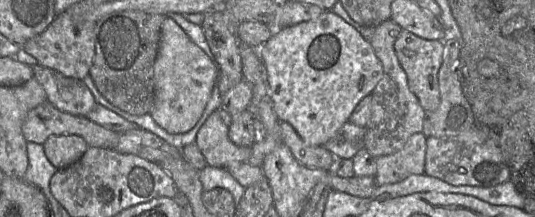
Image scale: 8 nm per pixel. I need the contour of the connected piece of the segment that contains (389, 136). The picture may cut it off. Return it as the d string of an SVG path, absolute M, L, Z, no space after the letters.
M391 19L376 26L369 42L375 55L380 60L383 67L383 77L373 90L371 103L371 117L366 127L365 146L366 150L375 159L380 156L391 155L401 150L408 139L416 133L422 133L425 111L420 105L417 97L408 86L407 76L401 67L395 53L394 44L403 29Z

